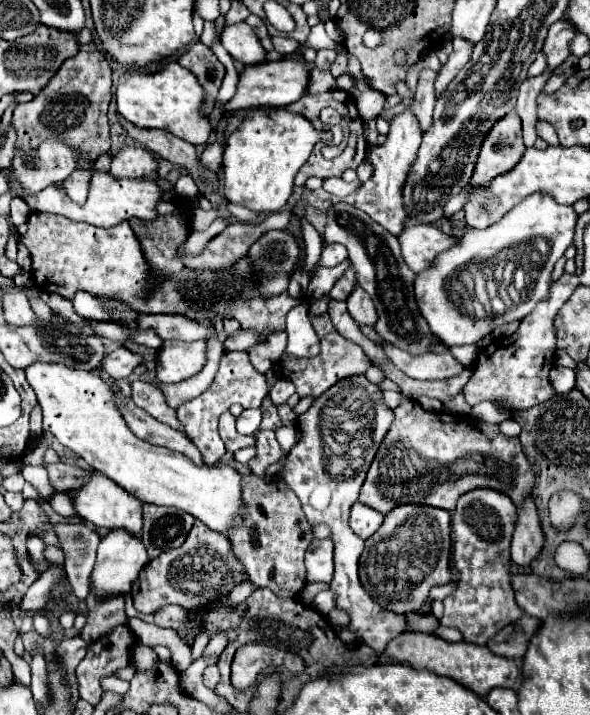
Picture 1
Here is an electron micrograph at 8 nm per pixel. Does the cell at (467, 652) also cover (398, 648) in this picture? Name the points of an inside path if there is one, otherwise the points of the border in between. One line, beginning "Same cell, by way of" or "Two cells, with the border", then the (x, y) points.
Same cell, by way of (433, 653)

